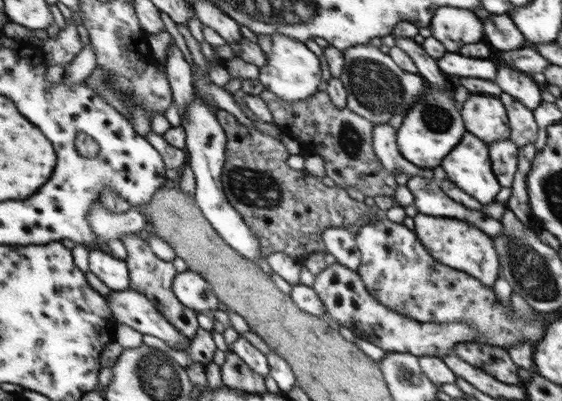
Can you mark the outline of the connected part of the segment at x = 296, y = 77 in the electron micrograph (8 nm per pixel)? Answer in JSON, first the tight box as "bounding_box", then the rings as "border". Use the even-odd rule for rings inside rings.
{"bounding_box":[257,33,321,101],"border":[[[281,33],[257,35],[258,45],[263,49],[267,62],[259,67],[259,76],[264,88],[286,101],[311,100],[321,84],[321,62],[305,44]]]}

